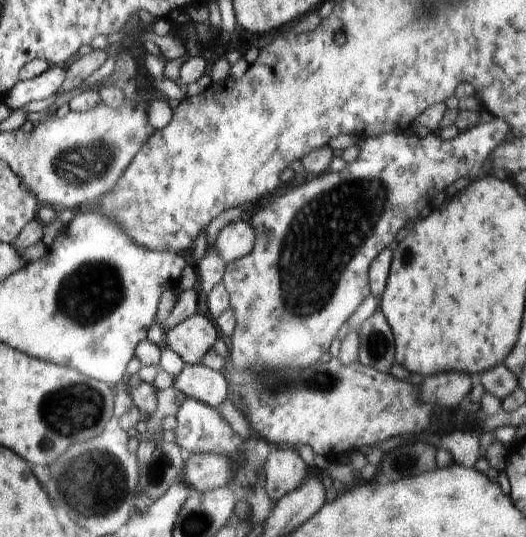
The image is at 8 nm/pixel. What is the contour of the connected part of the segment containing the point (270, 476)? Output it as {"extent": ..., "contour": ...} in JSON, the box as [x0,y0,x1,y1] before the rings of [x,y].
{"extent":[263,448,307,503],"contour":[[[273,448],[265,463],[263,479],[269,499],[275,503],[303,485],[307,467],[295,449]]]}

